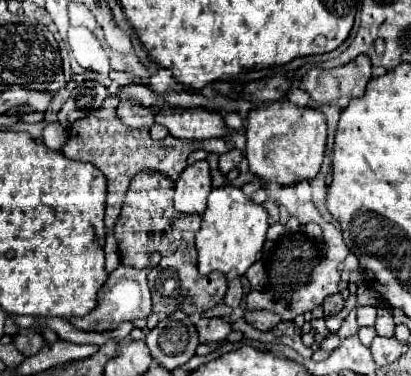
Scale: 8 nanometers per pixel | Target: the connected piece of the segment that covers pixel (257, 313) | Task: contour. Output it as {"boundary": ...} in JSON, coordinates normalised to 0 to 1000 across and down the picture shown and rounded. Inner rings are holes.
{"boundary":[[[618,824],[618,830],[599,830],[599,835],[594,835],[594,851],[599,851],[608,867],[618,867],[623,878],[647,883],[647,878],[667,872],[667,867],[681,856],[681,840],[667,835],[667,830],[657,830],[657,824]]]}

